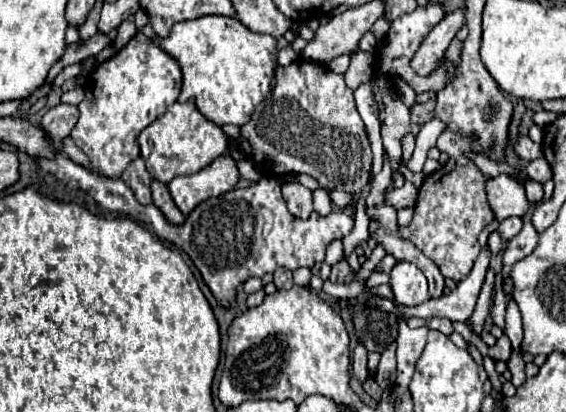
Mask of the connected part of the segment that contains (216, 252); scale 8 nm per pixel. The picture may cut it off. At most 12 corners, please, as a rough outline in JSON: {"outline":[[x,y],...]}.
{"outline":[[63,151],[35,163],[175,243],[223,307],[249,277],[321,263],[351,213],[289,213],[263,177],[183,225]]}

